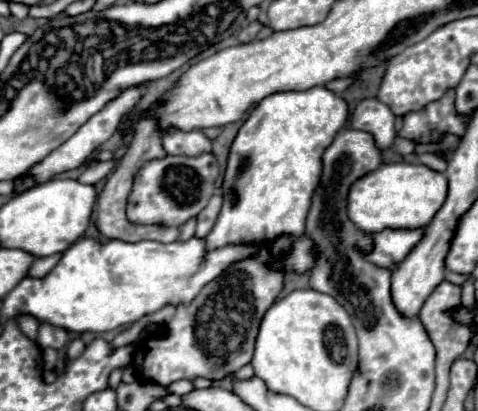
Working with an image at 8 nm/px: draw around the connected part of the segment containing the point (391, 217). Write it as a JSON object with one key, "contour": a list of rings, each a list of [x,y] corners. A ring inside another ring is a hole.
{"contour":[[[384,164],[376,172],[366,174],[360,182],[352,184],[348,194],[348,216],[368,234],[378,234],[386,228],[426,228],[442,208],[446,194],[448,180],[442,172],[422,164]]]}

